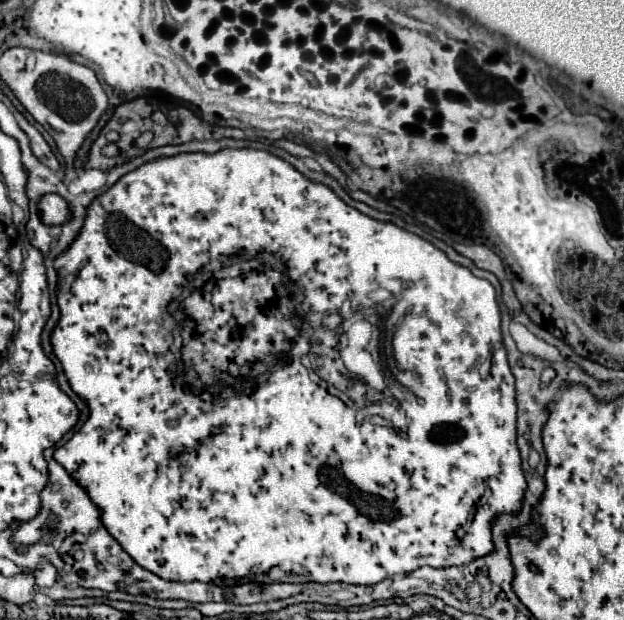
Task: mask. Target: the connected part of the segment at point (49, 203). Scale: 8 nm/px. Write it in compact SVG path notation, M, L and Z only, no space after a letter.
M44 195L38 203L38 209L46 225L62 225L72 219L72 211L60 195Z

